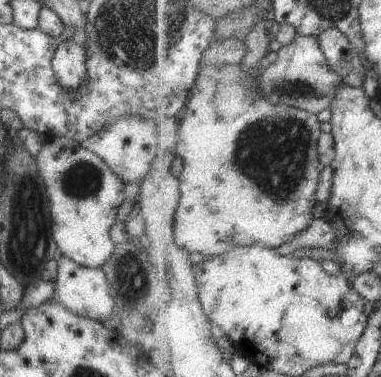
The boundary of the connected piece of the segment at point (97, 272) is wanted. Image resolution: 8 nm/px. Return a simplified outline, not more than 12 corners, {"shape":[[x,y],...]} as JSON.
{"shape":[[58,256],[52,296],[81,318],[104,321],[113,299],[100,268]]}

